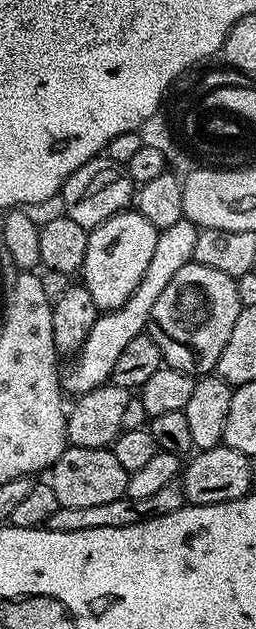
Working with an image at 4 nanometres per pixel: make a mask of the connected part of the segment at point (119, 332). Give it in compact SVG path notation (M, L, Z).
M182 218L170 229L162 229L156 236L154 254L150 257L150 265L146 265L146 273L142 273L142 281L138 281L138 289L130 293L130 297L118 309L97 314L94 325L90 329L79 351L75 352L76 364L62 375L62 387L65 392L79 397L87 391L93 391L103 387L109 382L111 370L114 369L118 357L126 345L139 335L145 334L146 328L152 322L152 310L154 301L170 285L171 279L194 257L194 245L198 241L198 233L201 228L189 219Z

